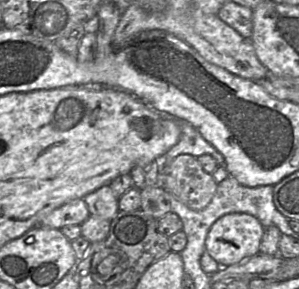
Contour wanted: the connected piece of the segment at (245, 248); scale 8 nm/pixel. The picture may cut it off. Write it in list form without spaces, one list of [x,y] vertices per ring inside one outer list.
[[[248,213],[226,214],[211,226],[205,250],[220,268],[239,264],[260,253],[264,229],[260,221]]]

